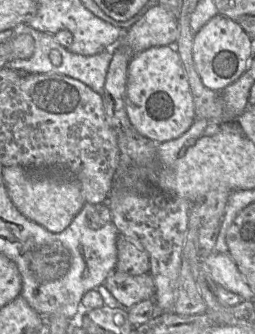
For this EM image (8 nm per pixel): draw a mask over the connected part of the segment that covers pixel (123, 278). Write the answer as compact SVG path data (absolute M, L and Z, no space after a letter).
M115 269L107 277L104 286L126 308L153 298L156 292L154 276L151 273L130 275Z

